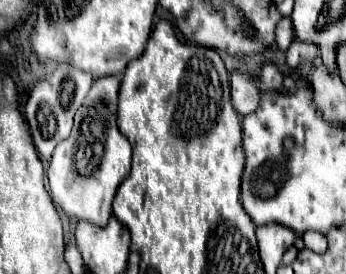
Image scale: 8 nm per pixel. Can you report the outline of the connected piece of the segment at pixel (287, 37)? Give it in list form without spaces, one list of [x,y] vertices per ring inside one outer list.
[[[284,17],[278,27],[276,27],[276,45],[286,51],[290,47],[290,43],[294,41],[294,31],[292,31],[292,19]]]

